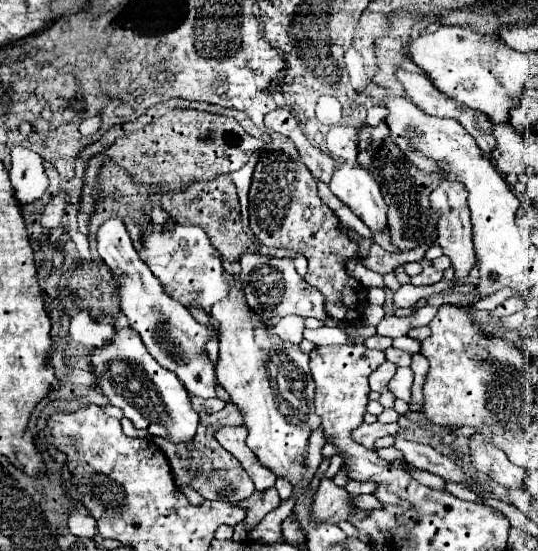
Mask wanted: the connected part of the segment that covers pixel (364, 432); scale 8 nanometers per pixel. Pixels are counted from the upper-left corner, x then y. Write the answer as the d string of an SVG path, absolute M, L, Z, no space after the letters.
M375 421L375 423L363 423L361 427L353 429L353 431L351 431L351 437L353 437L353 441L357 441L359 445L363 445L363 447L367 447L367 449L373 449L373 445L375 445L375 441L377 441L379 437L395 435L397 431L399 431L399 425L397 425L397 423L383 425L383 423L379 423L379 421Z

